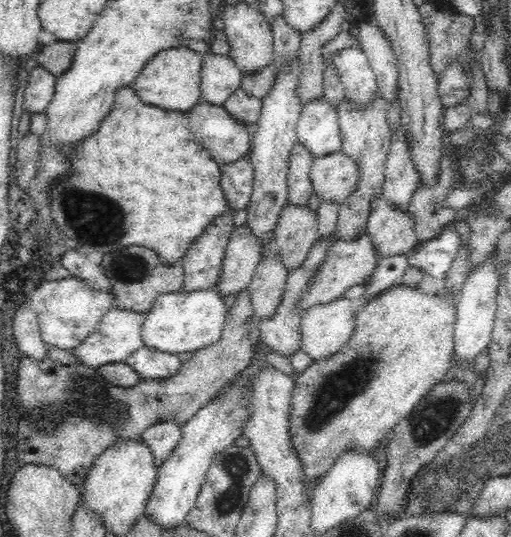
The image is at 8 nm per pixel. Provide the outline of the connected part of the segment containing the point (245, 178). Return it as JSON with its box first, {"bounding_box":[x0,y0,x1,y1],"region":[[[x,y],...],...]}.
{"bounding_box":[219,147,254,211],"region":[[[251,147],[246,155],[228,164],[219,164],[222,169],[220,185],[228,205],[240,211],[249,201],[254,188],[254,166],[251,160]]]}

